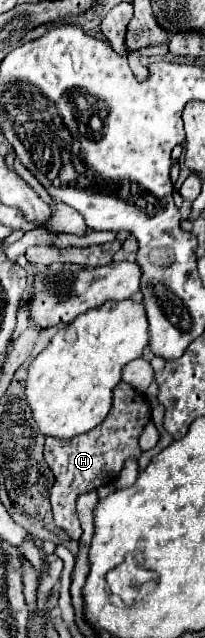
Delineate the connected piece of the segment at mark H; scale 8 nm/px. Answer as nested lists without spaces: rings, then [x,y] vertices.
[[[121,383],[121,387],[115,389],[113,407],[109,415],[93,431],[87,431],[85,435],[77,435],[77,439],[47,437],[45,461],[55,475],[55,483],[51,487],[53,517],[55,517],[55,525],[61,527],[71,539],[81,537],[81,525],[75,511],[77,497],[83,495],[85,491],[95,491],[101,485],[109,485],[103,481],[115,479],[121,473],[127,459],[131,457],[137,459],[141,455],[137,439],[149,421],[151,421],[149,401],[141,393],[137,393],[129,383]]]

